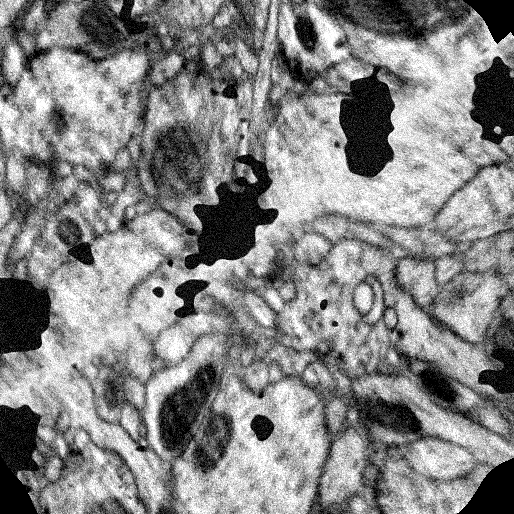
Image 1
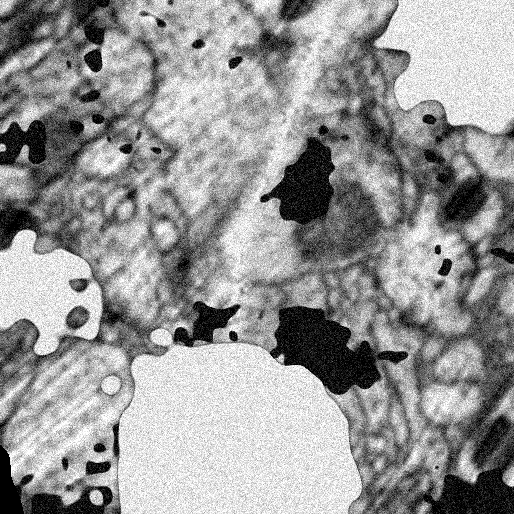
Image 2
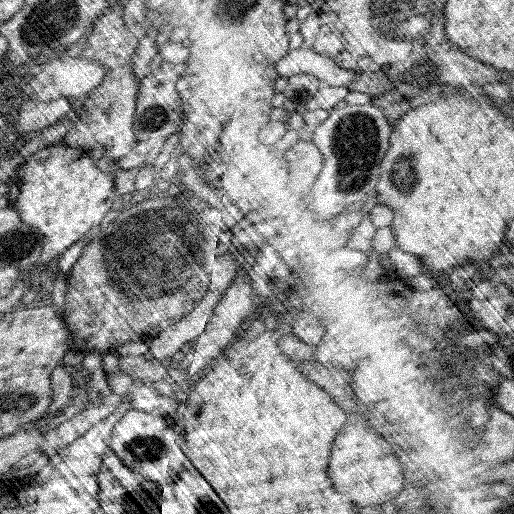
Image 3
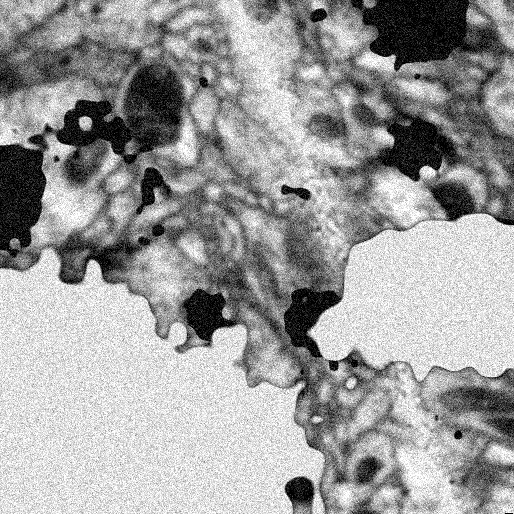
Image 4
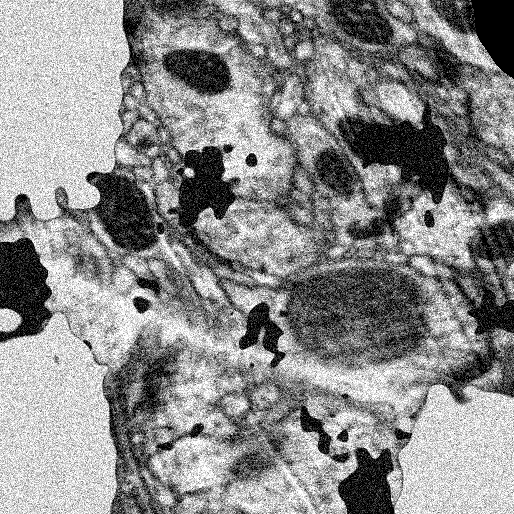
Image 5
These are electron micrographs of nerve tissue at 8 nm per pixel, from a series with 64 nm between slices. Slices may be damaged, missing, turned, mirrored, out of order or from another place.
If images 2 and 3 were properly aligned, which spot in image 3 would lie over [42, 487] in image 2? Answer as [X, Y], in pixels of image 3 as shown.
[502, 118]

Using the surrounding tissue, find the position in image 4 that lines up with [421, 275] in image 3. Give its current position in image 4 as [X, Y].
[67, 251]

